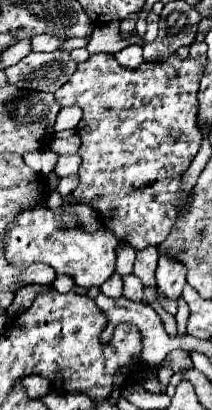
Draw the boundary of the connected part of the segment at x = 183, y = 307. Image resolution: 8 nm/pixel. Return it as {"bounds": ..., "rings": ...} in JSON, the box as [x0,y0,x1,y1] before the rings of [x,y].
{"bounds":[175,298,190,336],"rings":[[[178,298],[177,304],[178,304],[178,311],[175,315],[176,323],[177,323],[177,334],[180,336],[184,336],[186,332],[187,322],[190,315],[189,307],[184,302],[183,298]]]}

